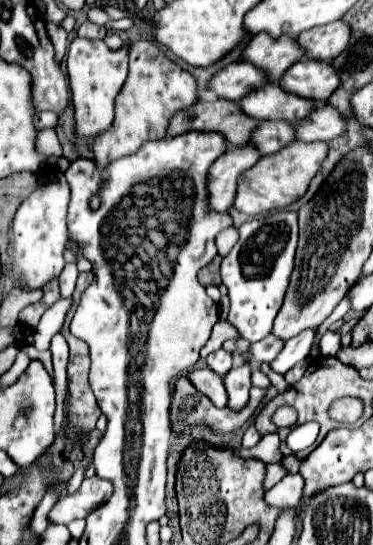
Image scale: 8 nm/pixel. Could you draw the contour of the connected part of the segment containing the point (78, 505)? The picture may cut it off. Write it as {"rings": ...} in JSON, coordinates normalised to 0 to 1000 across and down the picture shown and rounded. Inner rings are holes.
{"rings":[[[260,872],[244,879],[223,879],[217,894],[196,905],[147,923],[147,930],[131,938],[131,956],[142,960],[190,960],[196,952],[228,952],[255,930],[276,927],[303,905],[303,894],[292,883],[265,879]]]}

